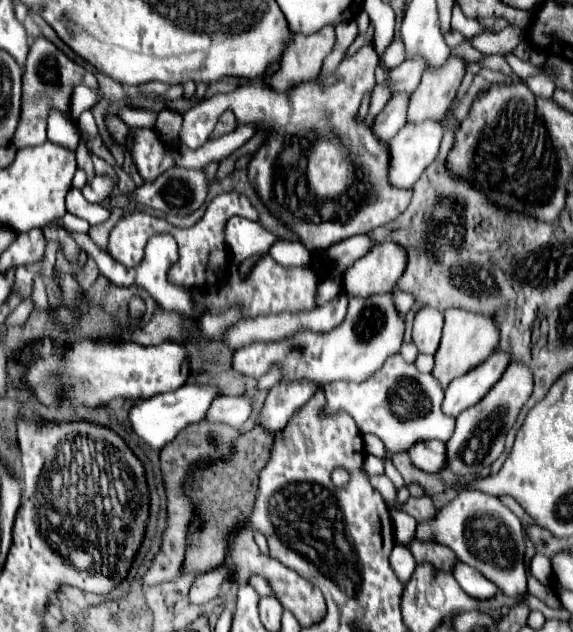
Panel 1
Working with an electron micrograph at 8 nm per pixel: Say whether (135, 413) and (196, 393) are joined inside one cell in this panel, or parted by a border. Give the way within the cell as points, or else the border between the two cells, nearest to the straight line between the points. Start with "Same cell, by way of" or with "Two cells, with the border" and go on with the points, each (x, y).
Same cell, by way of (166, 414)

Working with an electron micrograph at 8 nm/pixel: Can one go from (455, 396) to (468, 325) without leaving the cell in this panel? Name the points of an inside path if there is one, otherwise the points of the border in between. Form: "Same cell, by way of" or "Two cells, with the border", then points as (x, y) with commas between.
Two cells, with the border (445, 389), (452, 380), (464, 376), (464, 374), (471, 372), (472, 368), (483, 364), (484, 360), (487, 360), (494, 353), (494, 350), (499, 347)

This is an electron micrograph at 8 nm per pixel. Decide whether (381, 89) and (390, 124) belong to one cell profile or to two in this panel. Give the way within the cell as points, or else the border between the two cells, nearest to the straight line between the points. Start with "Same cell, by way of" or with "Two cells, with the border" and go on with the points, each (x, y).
Two cells, with the border (374, 119), (376, 119), (376, 116), (378, 116), (378, 114), (388, 105), (388, 102), (393, 98), (394, 94)

